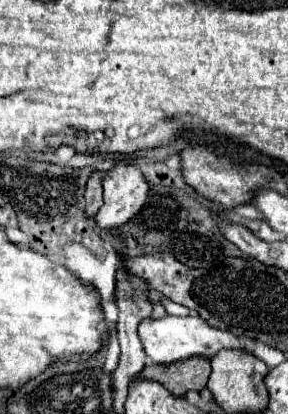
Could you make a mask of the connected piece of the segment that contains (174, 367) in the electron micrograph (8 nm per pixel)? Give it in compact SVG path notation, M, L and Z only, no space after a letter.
M186 359L180 363L172 363L164 369L164 365L144 367L140 379L158 381L164 385L174 397L184 397L188 391L202 391L210 377L210 361L206 359Z

